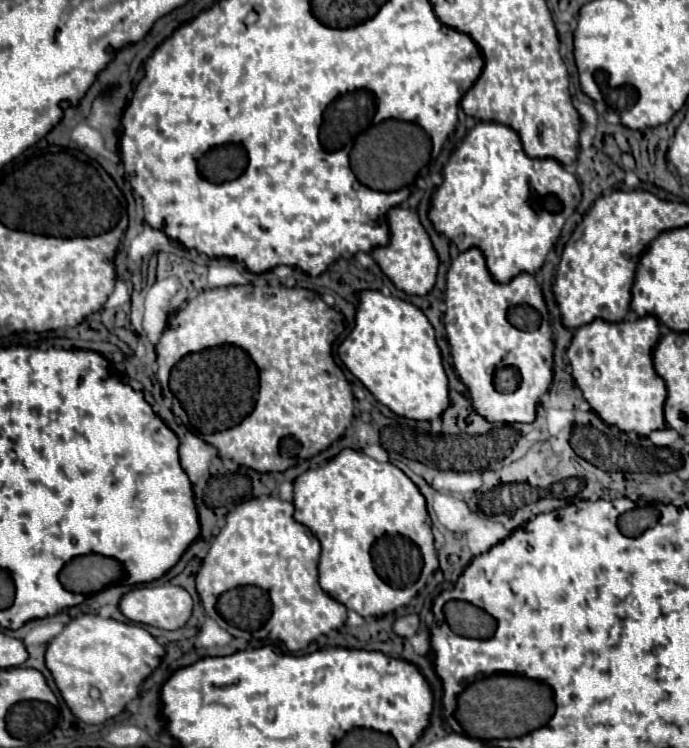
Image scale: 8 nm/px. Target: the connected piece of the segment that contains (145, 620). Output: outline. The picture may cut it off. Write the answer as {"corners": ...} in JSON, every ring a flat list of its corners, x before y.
{"corners":[[171,583,135,587,127,591,119,601,119,609,129,621,159,627,159,629,181,629,191,615,191,607,193,607,191,595,183,587,177,587]]}

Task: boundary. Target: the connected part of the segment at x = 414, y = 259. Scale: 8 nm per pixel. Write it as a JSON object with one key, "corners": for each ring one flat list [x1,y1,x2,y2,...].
{"corners":[[393,207,387,215,389,219,389,243,385,247,375,247,371,251,373,259,381,267,381,271,393,281,393,285,409,295,427,295,435,285,439,257,431,245,429,235,425,233,423,225,415,211,405,207]]}

